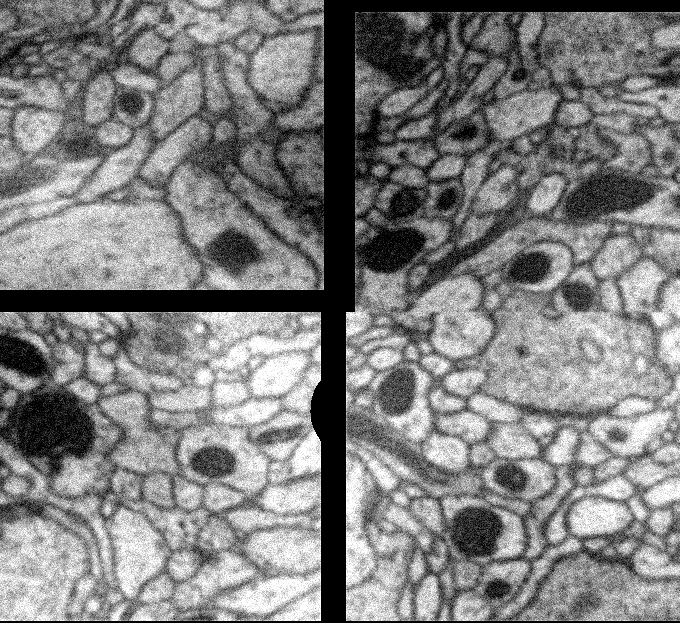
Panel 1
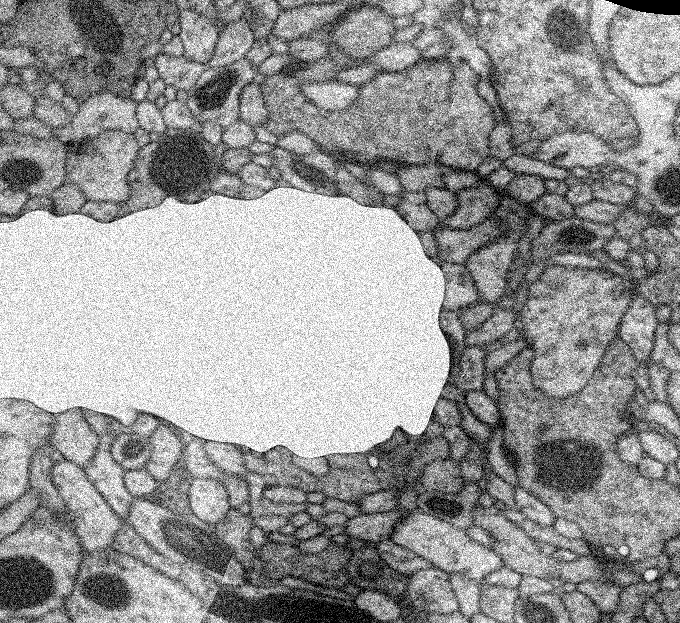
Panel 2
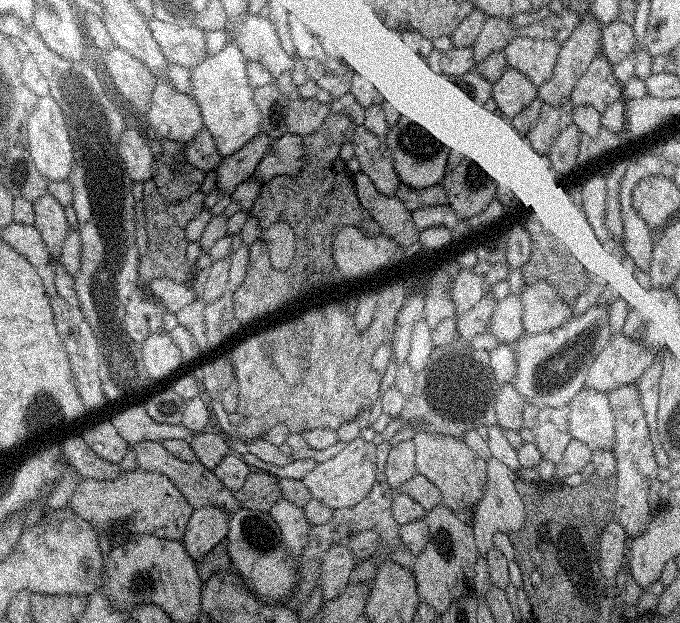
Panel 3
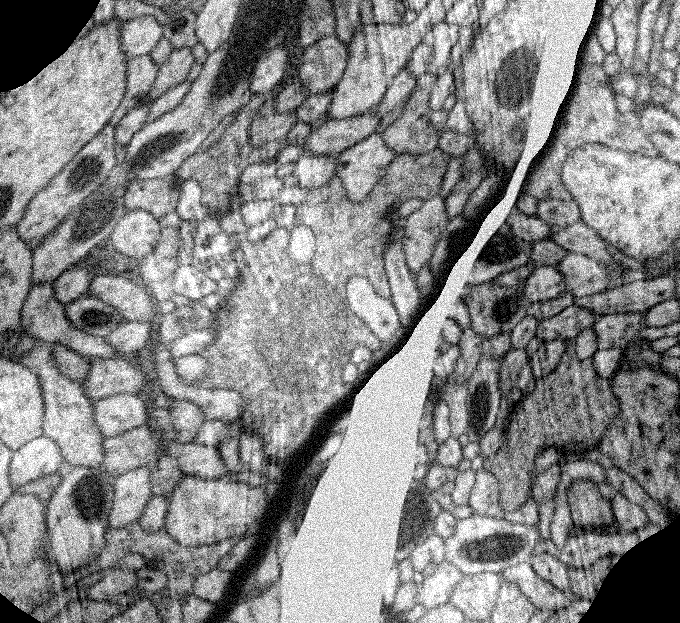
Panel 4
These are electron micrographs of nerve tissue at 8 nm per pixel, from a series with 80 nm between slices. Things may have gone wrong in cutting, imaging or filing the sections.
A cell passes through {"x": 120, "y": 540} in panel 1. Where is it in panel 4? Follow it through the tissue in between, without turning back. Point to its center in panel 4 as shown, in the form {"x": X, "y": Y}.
{"x": 204, "y": 512}

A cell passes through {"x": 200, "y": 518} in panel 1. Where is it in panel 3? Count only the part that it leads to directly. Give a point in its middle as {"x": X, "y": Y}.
{"x": 372, "y": 513}

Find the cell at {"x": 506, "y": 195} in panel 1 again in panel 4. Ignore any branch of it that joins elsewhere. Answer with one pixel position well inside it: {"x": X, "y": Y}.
{"x": 321, "y": 65}

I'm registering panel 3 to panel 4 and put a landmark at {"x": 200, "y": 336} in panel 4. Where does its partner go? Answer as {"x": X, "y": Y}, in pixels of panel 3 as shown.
{"x": 231, "y": 388}

